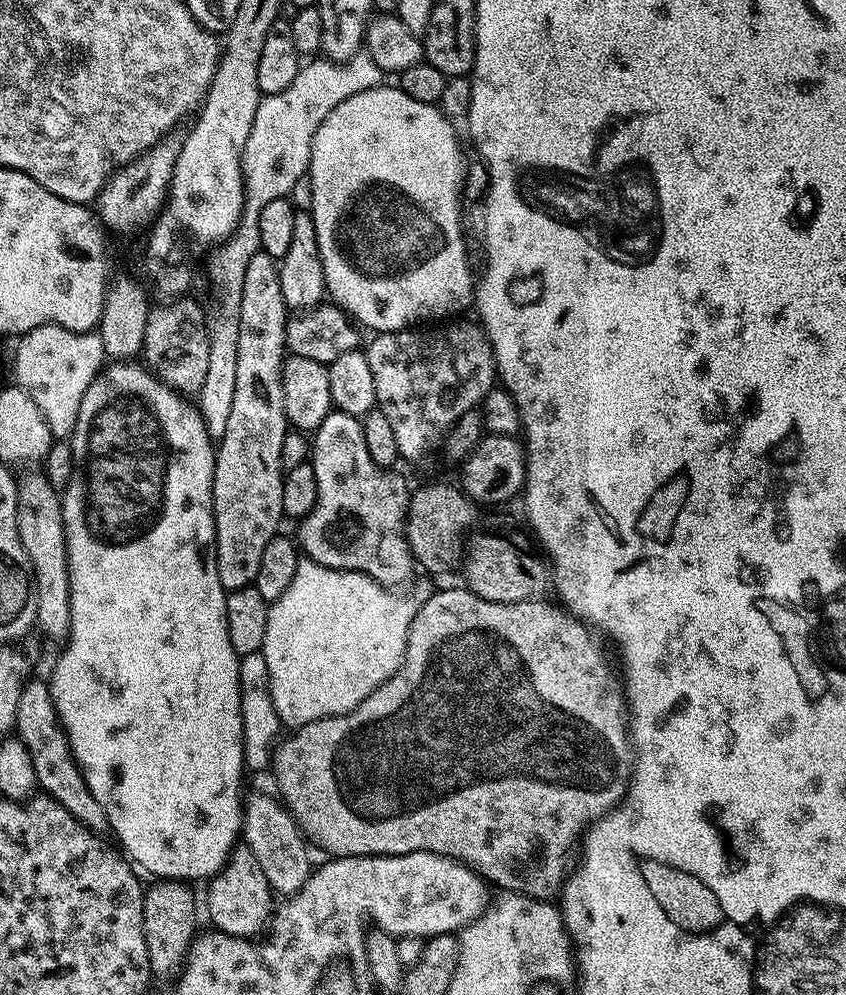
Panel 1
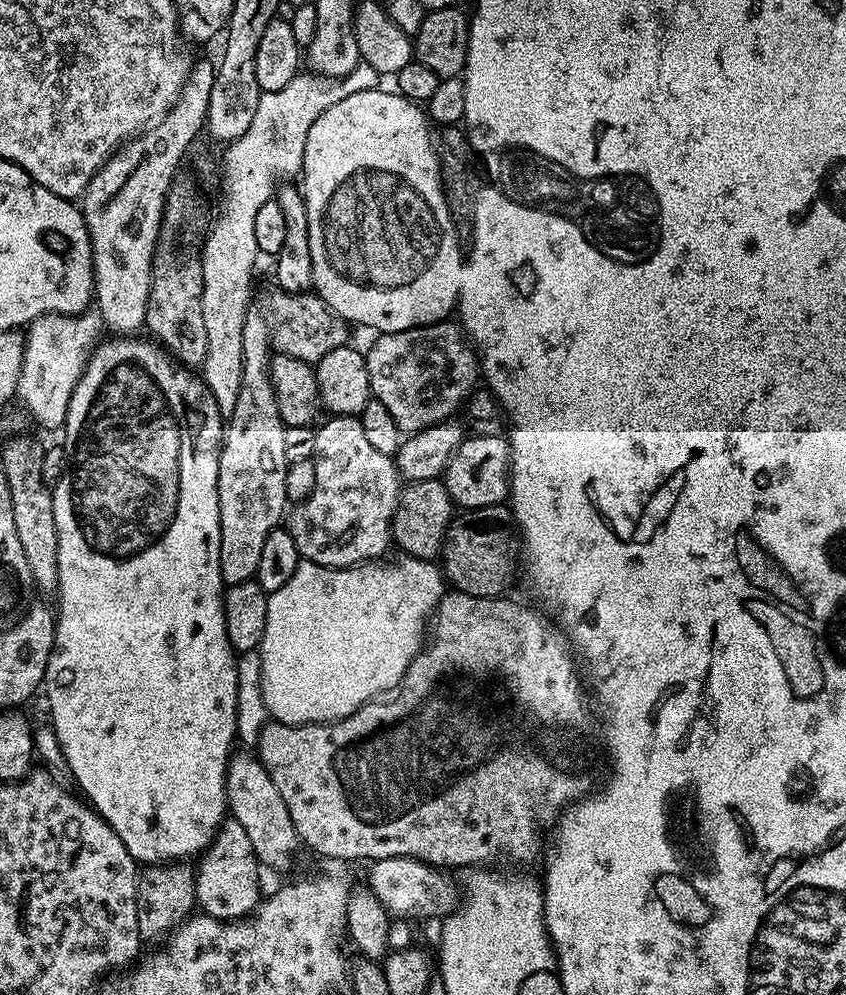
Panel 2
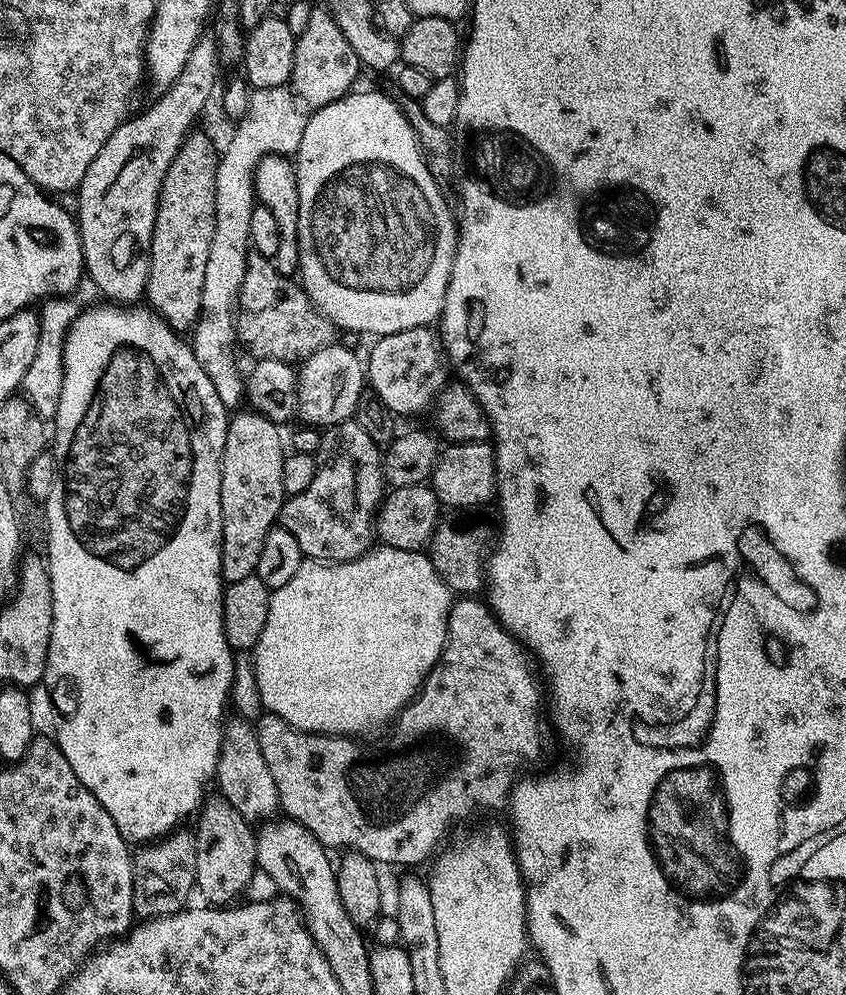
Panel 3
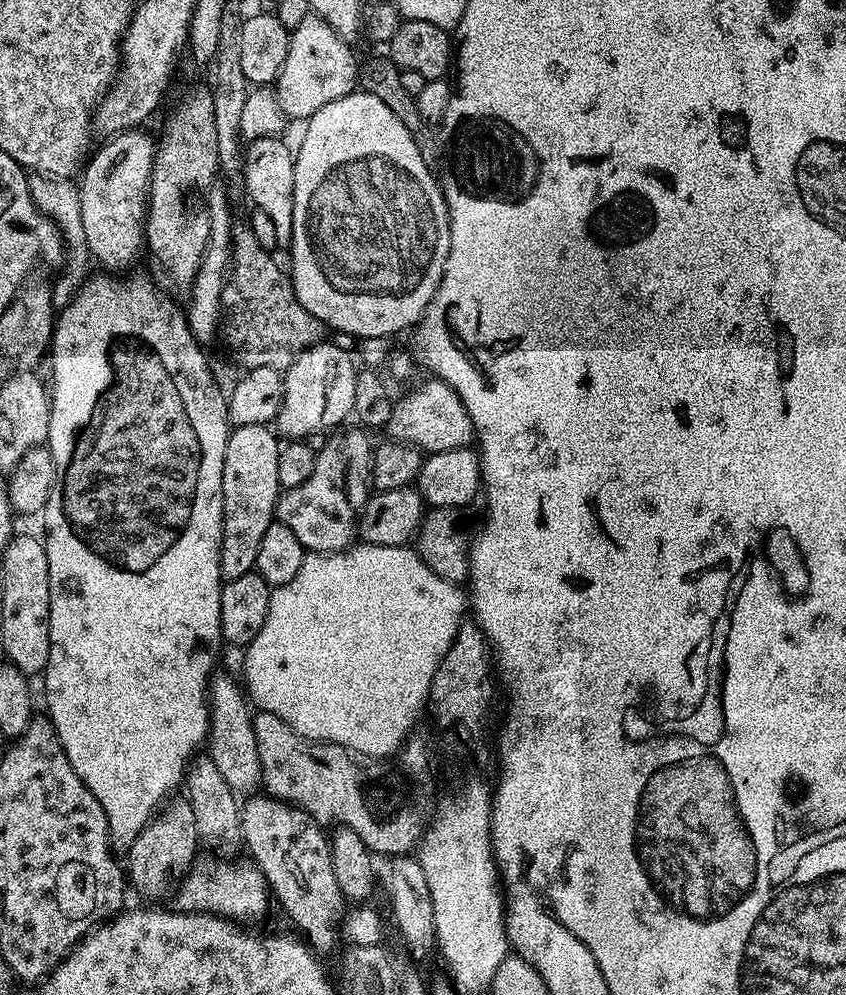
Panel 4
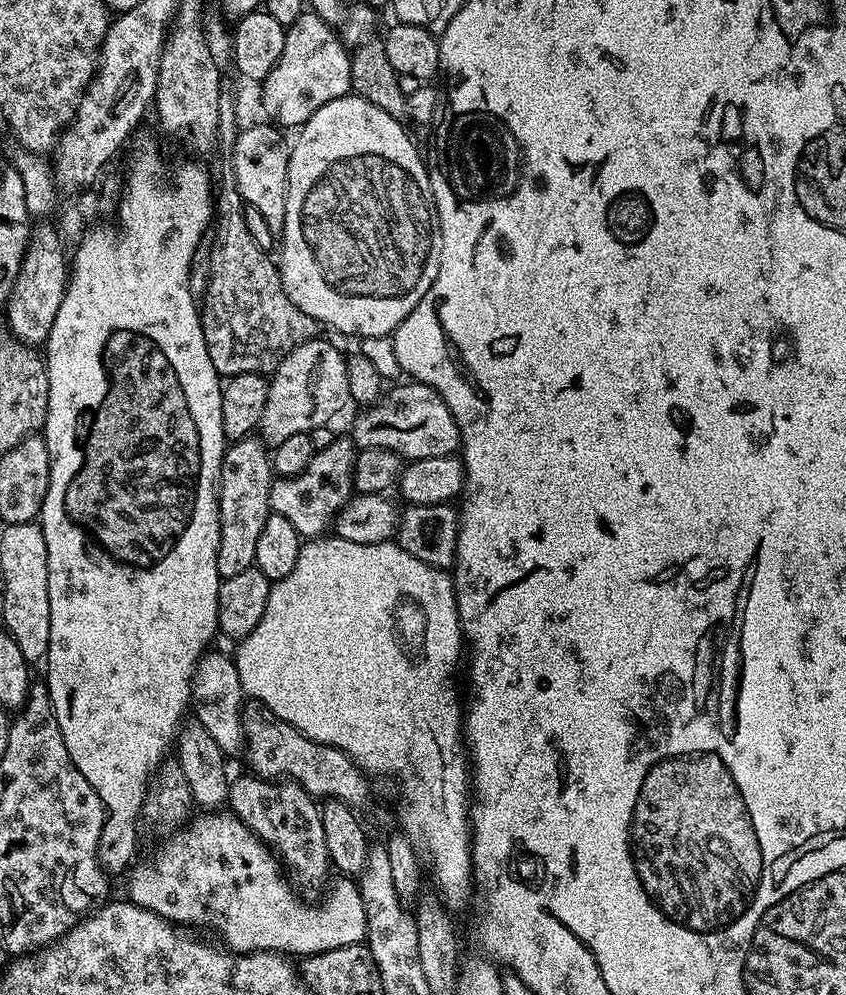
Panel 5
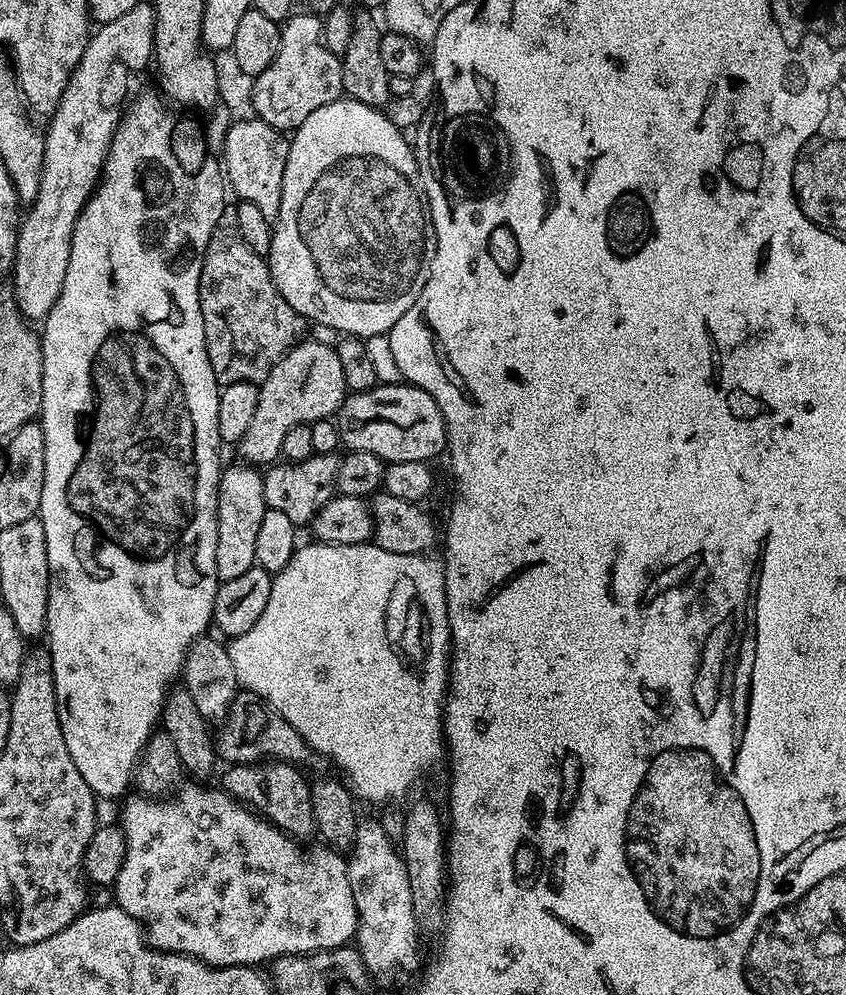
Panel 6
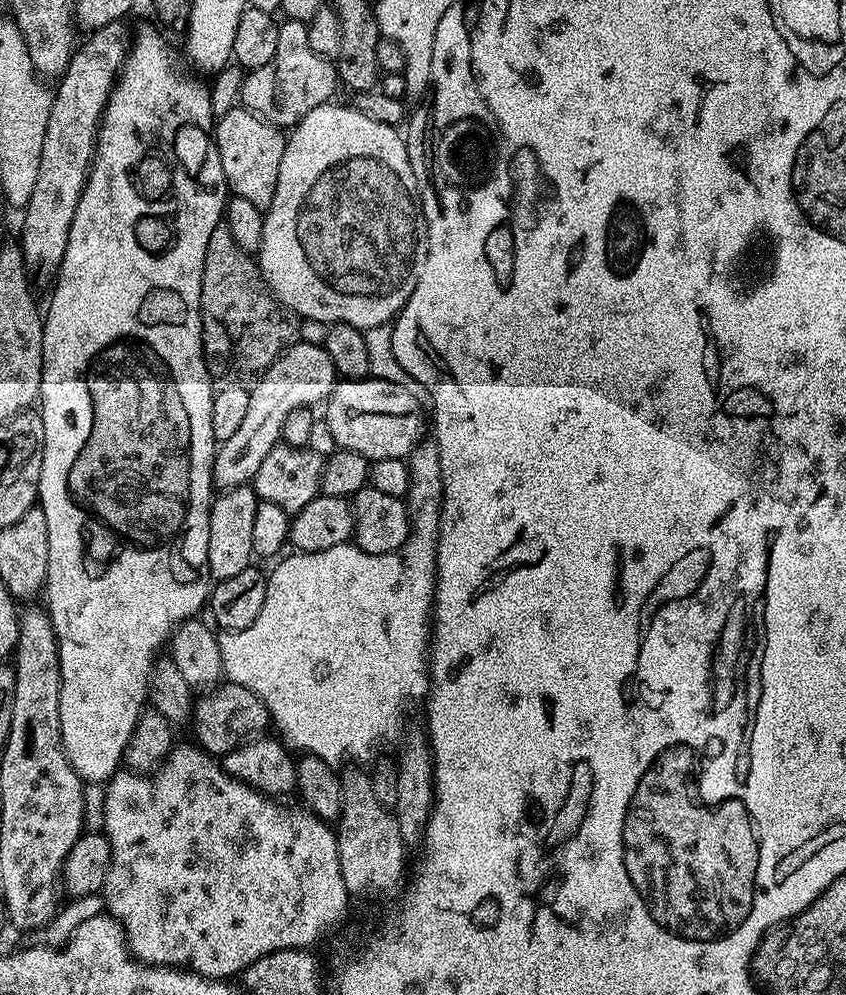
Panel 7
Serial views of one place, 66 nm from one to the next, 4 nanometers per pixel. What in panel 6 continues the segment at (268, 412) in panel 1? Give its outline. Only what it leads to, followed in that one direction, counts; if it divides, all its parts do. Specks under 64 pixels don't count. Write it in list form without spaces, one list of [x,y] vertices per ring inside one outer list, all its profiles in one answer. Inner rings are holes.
[[[235,462],[220,473],[218,486],[218,506],[216,521],[218,522],[218,542],[214,554],[217,581],[239,578],[246,570],[257,567],[254,558],[258,529],[262,522],[262,514],[268,503],[264,497],[264,477],[259,467],[247,462]]]

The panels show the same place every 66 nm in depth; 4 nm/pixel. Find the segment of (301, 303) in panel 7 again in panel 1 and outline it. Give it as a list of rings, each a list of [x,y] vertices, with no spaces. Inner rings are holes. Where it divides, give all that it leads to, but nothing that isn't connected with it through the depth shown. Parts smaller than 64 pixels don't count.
[[[381,86],[362,90],[334,106],[330,114],[318,126],[310,150],[310,162],[306,173],[306,184],[312,187],[312,221],[314,234],[318,236],[318,254],[322,260],[324,290],[327,299],[348,313],[357,325],[373,328],[373,333],[402,332],[425,322],[440,322],[452,318],[455,312],[469,311],[474,300],[474,276],[468,269],[468,252],[464,249],[466,237],[460,212],[460,179],[464,176],[464,164],[460,161],[460,144],[456,141],[457,125],[441,114],[439,107],[426,102],[414,102],[414,98],[402,94],[398,86]]]

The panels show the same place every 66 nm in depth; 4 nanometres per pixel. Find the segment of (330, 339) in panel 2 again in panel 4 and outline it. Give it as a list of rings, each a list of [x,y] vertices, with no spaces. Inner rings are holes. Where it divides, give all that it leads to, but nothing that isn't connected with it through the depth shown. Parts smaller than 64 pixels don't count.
[[[240,222],[232,225],[232,255],[230,257],[230,271],[227,273],[224,289],[222,290],[222,324],[232,324],[236,314],[242,314],[246,300],[248,300],[248,314],[244,316],[244,324],[250,322],[250,338],[256,334],[256,360],[246,360],[248,369],[270,366],[287,370],[295,360],[308,348],[314,347],[325,339],[326,325],[294,294],[292,277],[287,271],[280,269],[278,261],[272,257],[273,253],[260,245],[258,238],[254,238],[251,223]]]

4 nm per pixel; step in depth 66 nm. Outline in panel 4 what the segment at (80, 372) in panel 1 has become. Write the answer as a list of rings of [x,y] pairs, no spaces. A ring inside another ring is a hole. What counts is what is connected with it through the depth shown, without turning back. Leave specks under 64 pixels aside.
[[[39,174],[31,175],[28,179],[31,198],[44,216],[50,217],[59,225],[65,243],[65,263],[56,284],[53,283],[52,304],[58,310],[63,310],[81,290],[81,286],[89,279],[88,266],[91,262],[91,252],[86,242],[86,232],[82,223],[82,206],[79,187],[69,179],[62,180],[56,177],[47,178]]]

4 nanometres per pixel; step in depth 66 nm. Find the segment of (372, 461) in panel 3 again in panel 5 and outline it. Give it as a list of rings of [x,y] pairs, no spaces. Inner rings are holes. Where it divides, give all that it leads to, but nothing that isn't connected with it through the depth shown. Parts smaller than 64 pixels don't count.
[[[337,435],[330,446],[318,448],[310,466],[297,476],[281,476],[270,486],[270,509],[282,514],[298,530],[302,538],[320,538],[336,523],[336,515],[348,505],[354,495],[352,479],[358,449],[347,435]]]

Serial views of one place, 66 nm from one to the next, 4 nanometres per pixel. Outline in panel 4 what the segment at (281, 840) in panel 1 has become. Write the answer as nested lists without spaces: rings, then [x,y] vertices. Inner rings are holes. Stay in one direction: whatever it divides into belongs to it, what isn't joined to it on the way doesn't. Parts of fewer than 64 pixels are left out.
[[[229,674],[213,675],[208,686],[207,751],[212,761],[226,778],[230,790],[247,798],[261,787],[264,779],[262,762],[258,758],[258,741],[254,738],[253,705],[237,677]],[[237,684],[237,685],[236,685]],[[257,787],[257,788],[256,788]]]

